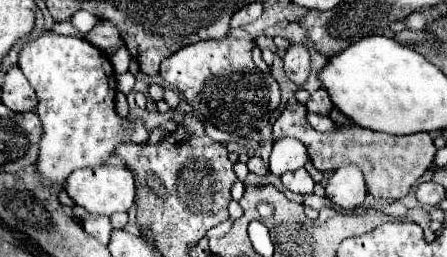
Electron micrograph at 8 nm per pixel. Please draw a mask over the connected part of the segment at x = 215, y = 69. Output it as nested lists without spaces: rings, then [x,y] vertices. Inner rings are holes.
[[[219,38],[193,42],[161,62],[161,78],[179,92],[197,114],[207,118],[215,128],[247,138],[269,124],[273,110],[279,106],[279,84],[271,74],[259,72],[251,60],[253,40]]]

